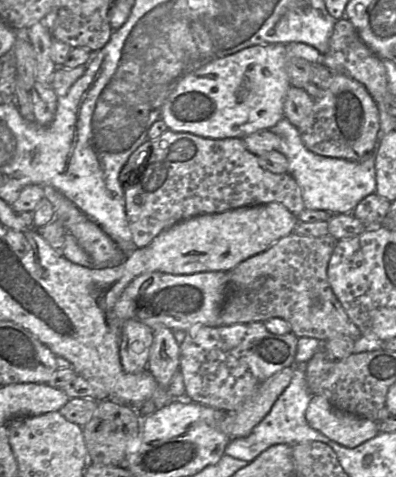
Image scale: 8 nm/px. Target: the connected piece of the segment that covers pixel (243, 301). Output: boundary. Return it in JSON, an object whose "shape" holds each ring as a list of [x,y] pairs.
{"shape":[[[296,233],[280,239],[266,251],[241,262],[228,272],[228,287],[220,313],[221,326],[250,322],[265,322],[271,318],[287,321],[298,338],[309,337],[326,341],[337,336],[356,340],[361,336],[332,291],[327,278],[328,263],[337,240],[330,234],[322,237],[301,236]]]}

